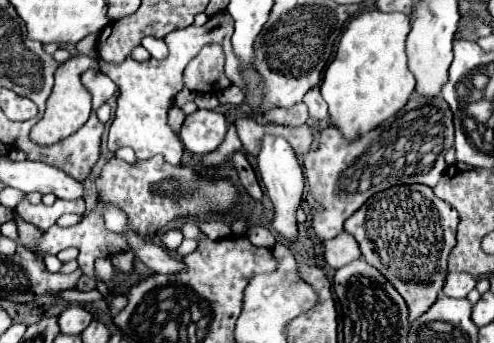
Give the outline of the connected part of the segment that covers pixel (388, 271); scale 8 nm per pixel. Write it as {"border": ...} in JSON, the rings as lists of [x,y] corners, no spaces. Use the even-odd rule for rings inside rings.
{"border":[[[409,184],[409,186],[393,186],[385,192],[371,196],[351,218],[345,220],[345,230],[353,234],[353,238],[357,240],[363,258],[371,266],[375,266],[405,298],[409,306],[409,320],[413,322],[437,300],[439,292],[443,290],[445,276],[447,276],[447,256],[455,246],[457,224],[459,224],[459,214],[453,206],[439,200],[429,186]]]}

